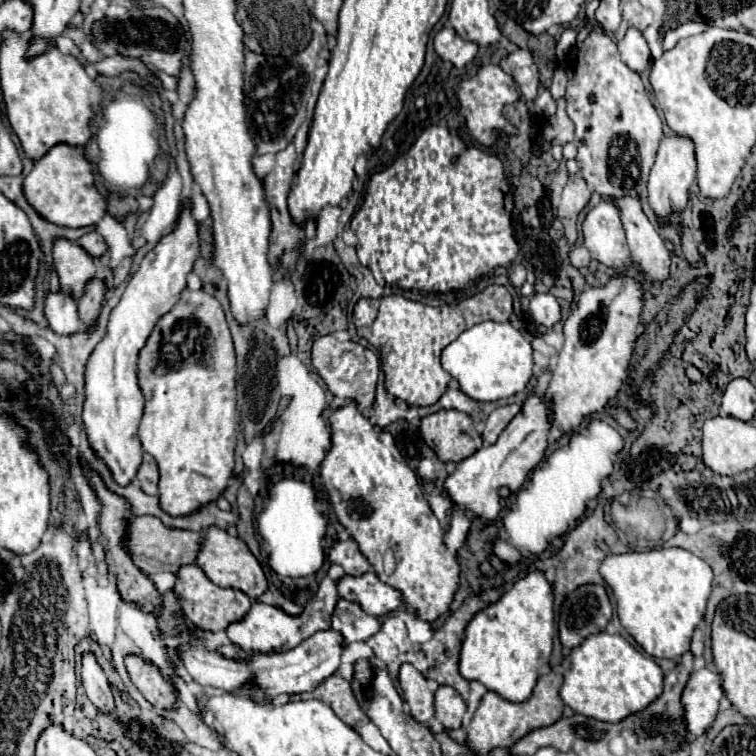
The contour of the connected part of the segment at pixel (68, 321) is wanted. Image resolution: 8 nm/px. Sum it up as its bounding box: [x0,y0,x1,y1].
[45,292,79,334]

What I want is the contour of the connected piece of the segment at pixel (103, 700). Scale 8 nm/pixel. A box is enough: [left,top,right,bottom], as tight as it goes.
[81,654,115,714]

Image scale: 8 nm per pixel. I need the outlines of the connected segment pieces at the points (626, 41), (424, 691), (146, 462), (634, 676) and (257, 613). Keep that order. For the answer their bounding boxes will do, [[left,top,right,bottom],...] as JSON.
[[619,28,651,72],[399,664,435,724],[137,454,159,494],[561,632,663,722],[225,576,339,652]]

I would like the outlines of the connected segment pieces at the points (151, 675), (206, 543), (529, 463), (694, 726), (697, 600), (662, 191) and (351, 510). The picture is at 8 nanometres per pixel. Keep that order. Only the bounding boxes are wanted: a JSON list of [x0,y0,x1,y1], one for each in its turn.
[[125,656,175,708],[195,526,267,600],[443,392,551,520],[683,666,725,740],[599,548,713,660],[647,134,697,220],[319,402,459,622]]

